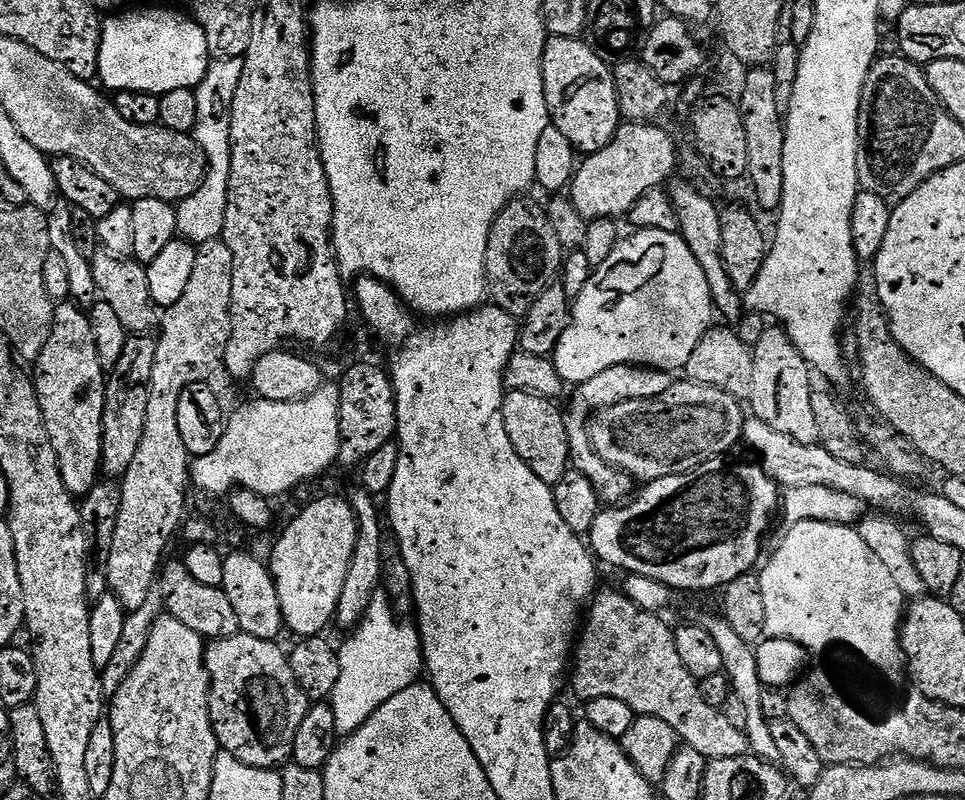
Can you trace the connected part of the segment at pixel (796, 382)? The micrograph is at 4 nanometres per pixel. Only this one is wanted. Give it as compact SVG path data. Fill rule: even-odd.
M768 326L758 344L752 346L754 358L754 383L750 389L750 412L781 434L789 435L795 442L819 445L818 422L814 418L814 406L810 402L814 385L813 369L802 358L794 342L783 328Z

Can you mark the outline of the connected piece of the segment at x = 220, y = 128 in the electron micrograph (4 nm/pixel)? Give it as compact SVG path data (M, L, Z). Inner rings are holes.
M212 60L204 75L204 81L201 82L199 88L195 89L198 98L198 122L194 135L200 143L204 157L208 159L208 171L204 174L200 188L194 190L190 198L179 201L176 210L178 218L176 231L188 243L197 246L221 239L224 235L228 183L230 182L230 122L237 75L237 61Z

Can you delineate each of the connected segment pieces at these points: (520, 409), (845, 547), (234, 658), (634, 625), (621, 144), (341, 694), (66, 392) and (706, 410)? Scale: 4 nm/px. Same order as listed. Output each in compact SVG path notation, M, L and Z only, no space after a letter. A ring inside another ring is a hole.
M508 392L502 402L502 422L506 426L506 434L510 438L510 446L542 478L542 482L553 485L562 478L562 474L570 471L572 451L568 445L565 413L555 408L553 401L546 396L526 394L525 392Z
M803 520L787 529L784 541L776 548L772 561L759 573L763 601L766 602L765 637L773 640L793 640L809 653L827 648L849 648L868 664L888 672L905 663L900 645L900 625L906 611L906 599L893 576L866 546L855 527L830 522Z
M239 631L236 636L213 639L204 649L204 665L210 678L208 705L214 734L221 749L234 754L238 762L246 762L246 766L275 769L288 764L292 758L294 734L298 734L298 726L302 726L302 718L306 718L310 707L308 696L294 678L294 670L290 670L288 652L278 645L276 640L254 638Z
M612 588L606 589L605 592L597 591L587 605L586 619L574 648L570 680L572 676L572 688L577 696L575 699L587 702L594 698L619 698L620 701L626 702L626 706L630 706L630 710L634 710L637 716L662 718L662 722L677 728L681 741L709 760L745 755L749 751L747 736L723 716L725 713L721 709L706 704L699 689L700 681L690 674L690 670L686 670L682 657L678 655L678 646L674 646L676 633L673 625L668 625L660 616L663 615L638 606L625 596L623 591L616 589L615 592Z
M652 122L647 124L621 123L620 128L614 134L614 138L606 147L585 155L579 161L576 174L572 177L570 185L570 199L584 220L616 220L627 217L631 208L647 191L664 188L673 179L672 171L675 168L677 171L678 168L678 144L672 141L672 136L666 129L656 127L660 126Z
M376 591L360 623L347 633L348 641L339 645L338 686L334 686L330 697L337 733L358 731L382 702L390 702L394 694L402 694L402 690L421 679L425 667L419 631L412 626L403 628L396 619L398 613L387 591Z
M60 302L56 304L56 309L54 310L54 326L50 330L50 338L46 342L46 347L42 349L40 357L34 361L34 368L36 368L36 376L34 375L36 397L42 406L42 418L46 422L46 430L54 442L54 454L58 454L58 466L62 470L62 482L66 482L66 490L70 495L83 498L95 487L102 476L100 459L102 458L103 446L103 408L106 370L98 362L98 346L94 346L94 330L90 330L90 318L88 317L87 311L81 305L75 302Z
M687 378L681 379L682 382L673 382L670 386L670 390L666 390L662 394L658 394L654 398L642 398L641 400L627 400L626 402L622 402L621 404L615 404L614 406L610 406L609 408L601 408L599 411L595 413L594 419L591 421L588 433L590 434L590 442L594 446L594 450L598 454L598 458L602 458L606 463L610 466L614 466L618 470L622 470L627 474L627 476L632 477L633 481L636 482L647 482L650 480L657 480L658 478L666 478L667 476L677 476L678 474L686 474L687 472L693 472L698 466L702 466L706 462L710 462L711 460L719 460L721 458L727 457L727 452L731 450L732 447L735 446L736 443L740 444L742 437L744 435L744 423L746 421L746 408L741 401L737 400L735 396L731 396L730 394L726 394L726 390L718 390L714 386L706 386L705 384L695 384L692 380Z

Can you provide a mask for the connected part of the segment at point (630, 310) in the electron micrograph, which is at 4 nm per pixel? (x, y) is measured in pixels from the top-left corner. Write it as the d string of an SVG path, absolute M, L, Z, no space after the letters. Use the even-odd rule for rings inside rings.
M641 228L631 234L633 236L629 240L618 240L612 256L602 266L595 268L582 294L574 297L572 321L566 334L562 334L554 353L556 373L565 385L587 385L584 384L587 380L595 381L603 377L610 366L619 364L635 364L642 368L658 368L662 372L675 373L676 368L683 369L688 365L690 354L694 354L694 346L698 346L713 323L714 309L710 286L706 286L706 274L702 274L698 258L690 254L690 246L686 246L683 238L676 232L650 228Z

